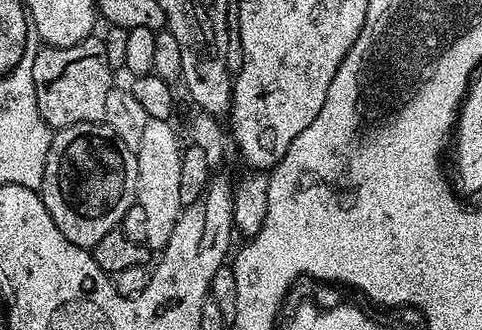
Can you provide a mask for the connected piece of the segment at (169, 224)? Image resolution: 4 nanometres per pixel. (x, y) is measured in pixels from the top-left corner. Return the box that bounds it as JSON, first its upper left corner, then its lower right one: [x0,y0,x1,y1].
[135,120,185,250]

